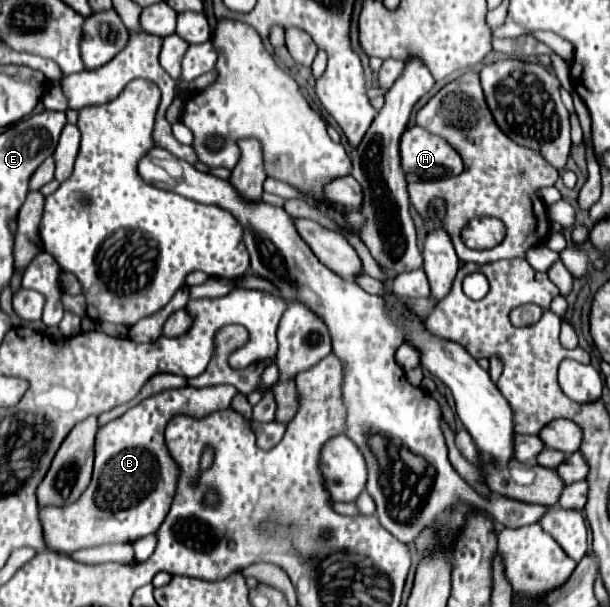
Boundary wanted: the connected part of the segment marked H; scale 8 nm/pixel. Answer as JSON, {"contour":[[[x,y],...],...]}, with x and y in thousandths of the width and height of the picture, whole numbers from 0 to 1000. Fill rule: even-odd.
{"contour":[[[674,208],[654,231],[654,257],[667,300],[700,300],[759,283],[752,254],[720,224]]]}

